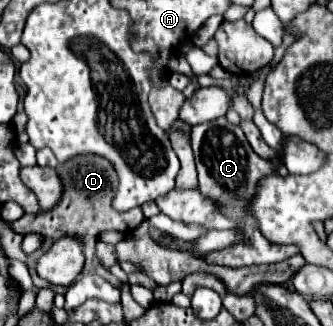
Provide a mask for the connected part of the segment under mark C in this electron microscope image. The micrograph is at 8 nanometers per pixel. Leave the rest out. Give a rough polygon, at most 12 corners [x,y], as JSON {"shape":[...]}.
{"shape":[[224,116],[192,128],[200,192],[246,214],[276,172]]}

